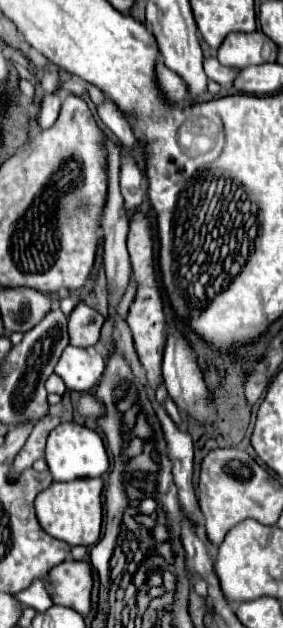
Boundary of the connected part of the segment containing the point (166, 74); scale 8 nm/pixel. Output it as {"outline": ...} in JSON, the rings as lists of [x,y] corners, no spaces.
{"outline":[[[162,58],[158,60],[156,76],[158,76],[158,84],[160,84],[164,96],[166,96],[170,102],[174,102],[174,104],[176,104],[176,102],[178,102],[178,104],[184,102],[184,98],[188,96],[188,86],[186,86],[186,82],[184,82],[176,72],[172,72],[170,68],[164,66]]]}

